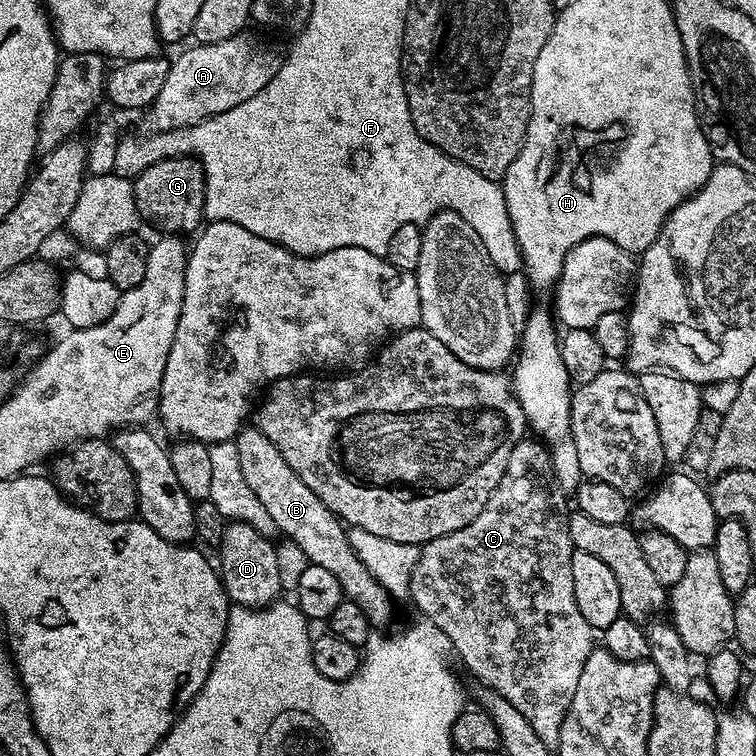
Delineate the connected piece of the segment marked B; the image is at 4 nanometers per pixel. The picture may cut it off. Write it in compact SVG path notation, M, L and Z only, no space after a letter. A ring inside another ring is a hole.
M241 427L234 441L243 477L255 497L262 502L266 513L274 518L277 533L297 543L309 564L317 564L330 570L330 574L338 578L338 586L342 586L344 599L354 602L354 606L359 606L373 629L387 629L384 627L392 620L394 601L382 586L382 582L378 582L378 578L374 578L374 574L366 570L362 558L354 554L348 538L349 529L344 521L325 506L322 498L318 498L318 494L314 494L314 490L310 490L310 486L306 486L306 482L302 482L302 478L298 478L294 470L290 470L290 462L282 458L278 446L274 446L274 442L270 442L270 438L266 438L266 434L262 434L259 428Z

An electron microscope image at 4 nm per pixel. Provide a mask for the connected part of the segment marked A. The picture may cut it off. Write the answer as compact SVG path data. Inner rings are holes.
M241 34L213 44L193 43L180 57L173 59L162 90L146 109L149 129L166 132L169 128L186 128L200 120L209 120L220 112L230 110L246 98L254 98L269 78L278 74L282 63L276 53L256 36Z

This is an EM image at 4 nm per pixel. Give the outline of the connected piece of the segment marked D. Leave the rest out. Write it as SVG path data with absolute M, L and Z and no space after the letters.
M246 522L227 523L218 547L218 571L231 603L239 607L258 608L268 607L277 601L277 595L281 595L283 588L280 584L276 547L269 537L258 533Z

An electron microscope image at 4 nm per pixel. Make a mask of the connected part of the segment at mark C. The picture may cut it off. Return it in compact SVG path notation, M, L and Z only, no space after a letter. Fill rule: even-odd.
M536 438L519 440L514 450L510 450L510 462L506 462L502 482L494 486L494 494L490 494L478 518L462 526L462 530L454 530L442 538L434 538L423 545L420 548L420 557L414 566L408 587L411 603L416 603L416 608L420 611L417 613L423 619L429 620L432 627L438 629L441 636L448 639L451 651L453 653L456 651L460 655L461 662L466 667L472 668L473 674L480 679L479 683L483 687L492 688L498 694L502 694L502 698L506 698L506 702L510 702L510 706L514 706L522 713L522 718L526 718L526 722L534 726L534 734L538 734L538 738L542 738L542 742L546 742L546 746L551 749L556 747L564 715L574 698L574 690L578 690L578 677L582 675L582 666L586 666L586 658L590 658L594 647L594 641L592 641L594 629L590 626L590 622L586 622L586 618L582 618L582 610L578 610L578 602L574 602L574 574L570 574L570 562L574 549L570 542L570 530L568 529L570 508L569 505L568 508L564 505L564 500L566 496L556 485L552 456L548 453L547 447Z

